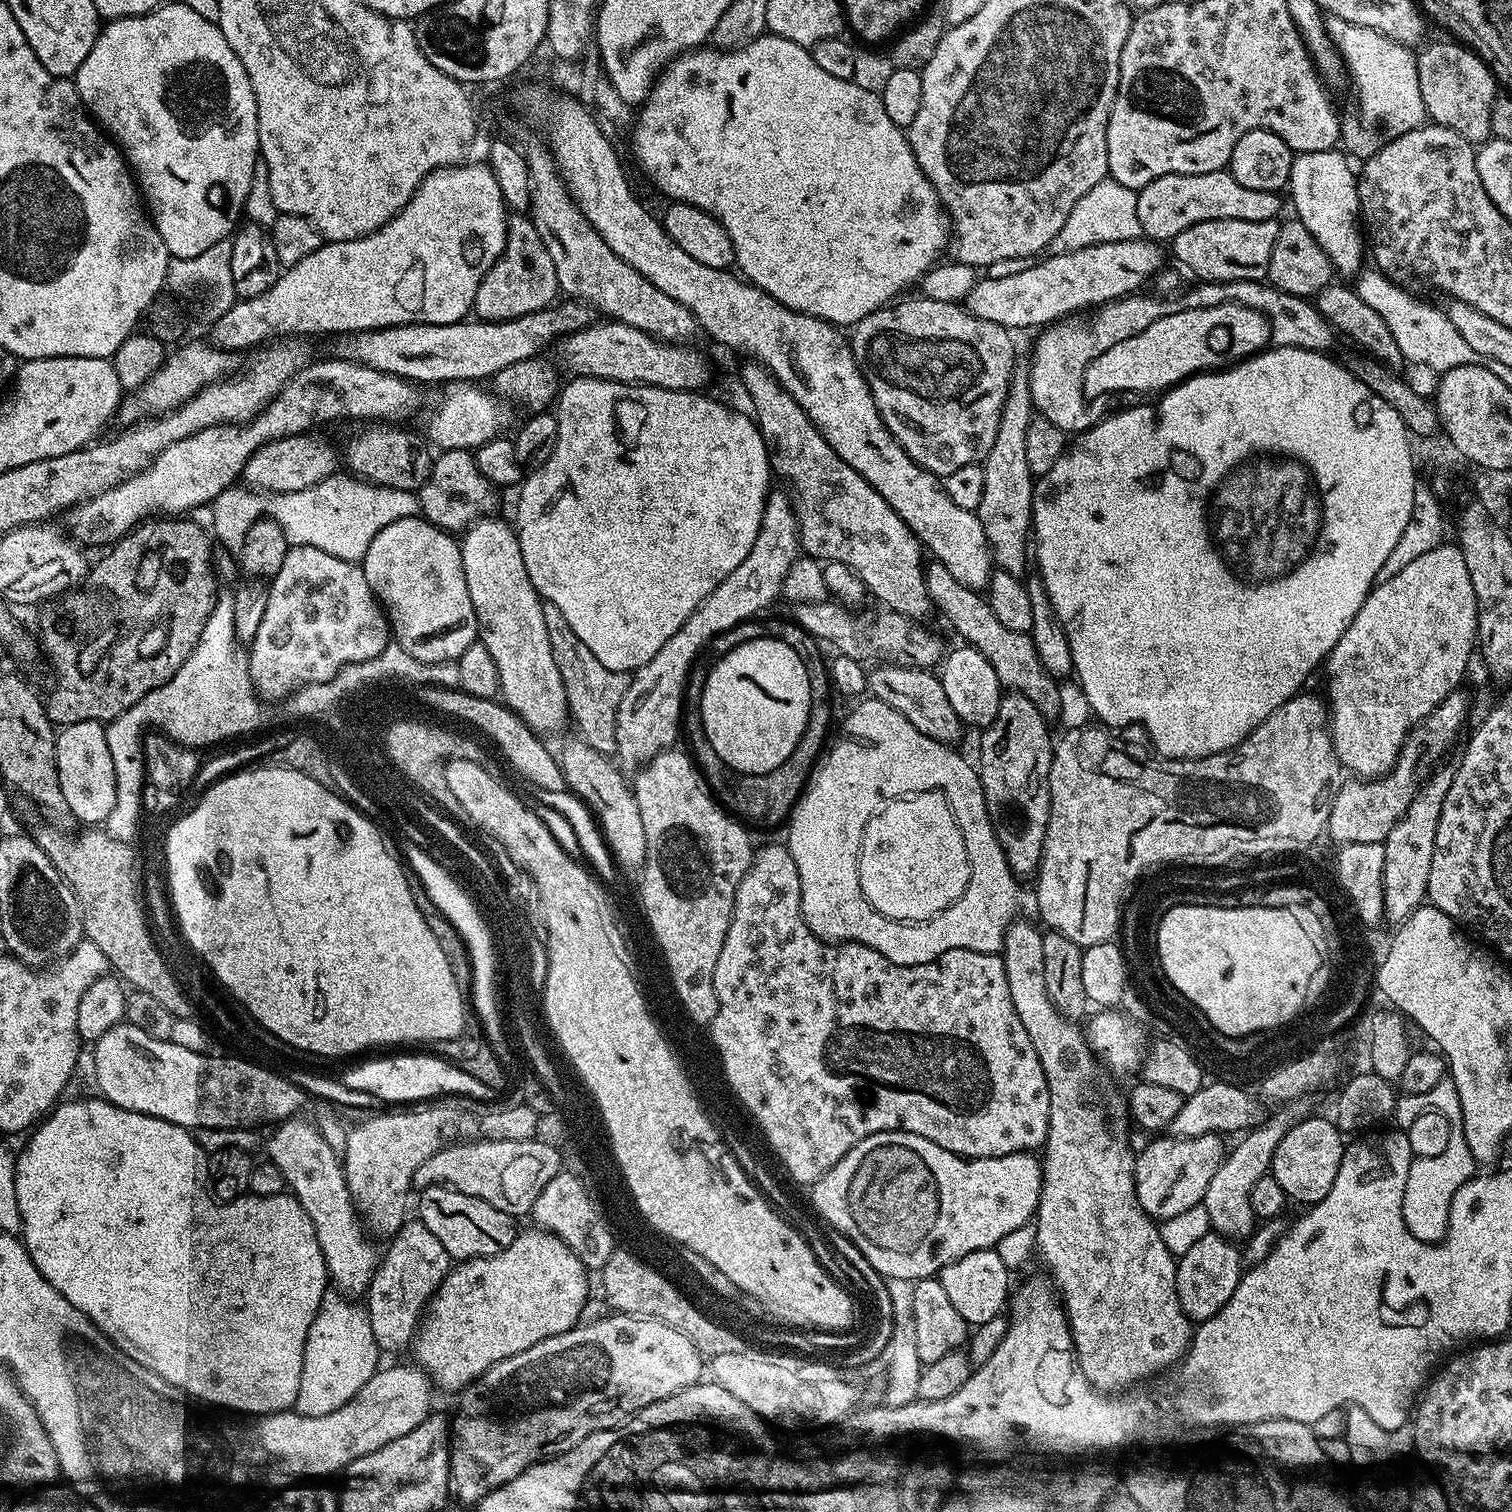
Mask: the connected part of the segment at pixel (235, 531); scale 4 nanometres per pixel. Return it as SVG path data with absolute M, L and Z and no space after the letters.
M351 474L340 475L327 476L312 488L290 492L262 492L232 485L210 506L214 524L212 532L217 536L217 543L220 542L232 554L237 553L250 526L267 518L282 527L289 547L314 546L318 550L326 550L326 554L334 554L334 558L360 562L378 530L386 530L390 522L421 515L420 498L416 492L370 484Z

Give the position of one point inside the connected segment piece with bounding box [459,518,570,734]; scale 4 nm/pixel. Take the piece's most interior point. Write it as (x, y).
(509, 619)

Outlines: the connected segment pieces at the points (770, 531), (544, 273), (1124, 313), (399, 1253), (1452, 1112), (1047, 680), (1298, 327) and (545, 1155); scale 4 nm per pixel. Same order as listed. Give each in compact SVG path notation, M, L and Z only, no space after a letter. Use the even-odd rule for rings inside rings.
M769 491L768 501L764 503L762 526L758 526L758 536L741 565L732 570L731 574L727 575L722 583L715 587L715 590L696 607L694 614L678 628L677 633L658 650L657 654L654 654L653 658L646 662L645 666L636 669L629 679L628 688L618 706L618 718L615 719L615 753L617 757L620 756L618 767L621 772L625 774L638 772L660 752L667 751L675 745L673 742L677 734L680 734L682 722L684 687L687 684L687 676L691 671L691 666L699 657L697 656L698 652L703 647L706 648L716 635L724 633L744 621L753 619L759 615L756 613L768 607L776 598L779 599L786 574L789 573L790 566L800 554L800 528L796 524L794 500L787 491L784 492Z
M524 214L509 215L506 246L495 266L484 275L478 286L478 294L472 303L475 315L485 322L517 320L520 316L549 307L559 292L560 283L558 274L554 274L554 261L550 259L534 222Z
M1129 294L1099 305L1091 313L1092 324L1088 320L1076 320L1080 318L1065 318L1045 327L1039 333L1041 336L1036 340L1028 373L1032 402L1039 415L1054 422L1054 426L1058 426L1066 434L1086 432L1102 416L1102 412L1094 408L1096 406L1083 394L1083 375L1086 374L1088 363L1104 350L1109 350L1110 346L1141 334L1156 319L1170 315L1178 308L1178 304L1172 300L1140 295L1144 294Z
M418 1218L405 1219L404 1225L388 1243L388 1250L385 1254L383 1251L366 1293L370 1330L374 1330L374 1342L384 1354L400 1352L403 1348L405 1351L411 1345L428 1301L435 1296L437 1286L450 1271L446 1246L442 1246Z
M1450 1078L1420 1095L1401 1095L1394 1113L1407 1128L1413 1153L1410 1173L1403 1192L1403 1220L1407 1229L1424 1243L1439 1243L1448 1232L1449 1208L1454 1194L1476 1172L1476 1163L1466 1144L1461 1126L1461 1102ZM1440 1117L1445 1122L1440 1122Z
M932 562L923 569L926 590L938 612L948 619L948 624L961 636L963 643L970 648L977 648L994 666L994 674L998 674L1001 689L1009 693L1025 696L1038 706L1038 714L1042 714L1049 722L1060 718L1060 684L1057 677L1044 669L1038 658L1038 650L1034 650L1034 642L1027 632L1009 630L1003 622L990 610L987 599L977 589L962 586L946 566Z
M1230 280L1227 284L1215 282L1200 282L1195 285L1178 302L1179 307L1216 307L1219 304L1233 303L1249 307L1250 310L1260 311L1269 320L1272 331L1271 343L1282 348L1301 348L1311 352L1327 353L1332 344L1334 329L1328 319L1318 311L1311 299L1286 294L1272 287L1267 282L1258 280Z
M476 1138L471 1141L473 1144L466 1144L470 1142L445 1143L444 1147L437 1150L433 1156L426 1158L426 1162L422 1162L422 1166L418 1166L412 1179L412 1187L416 1190L433 1186L453 1188L462 1194L470 1194L470 1198L482 1198L482 1202L490 1202L490 1206L494 1206L494 1210L502 1210L513 1218L527 1217L532 1211L534 1202L538 1202L538 1194L542 1194L542 1190L546 1190L546 1182L550 1182L550 1178L554 1178L562 1170L561 1149L558 1150L554 1145L547 1144L546 1141L540 1139L506 1142L505 1140Z

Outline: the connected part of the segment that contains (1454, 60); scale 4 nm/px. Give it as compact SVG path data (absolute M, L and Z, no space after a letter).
M1460 42L1451 43L1425 43L1419 49L1421 52L1415 53L1424 111L1431 123L1454 130L1454 134L1462 134L1462 138L1466 138L1473 146L1487 144L1492 136L1490 110L1498 98L1496 77L1491 67L1471 48Z

